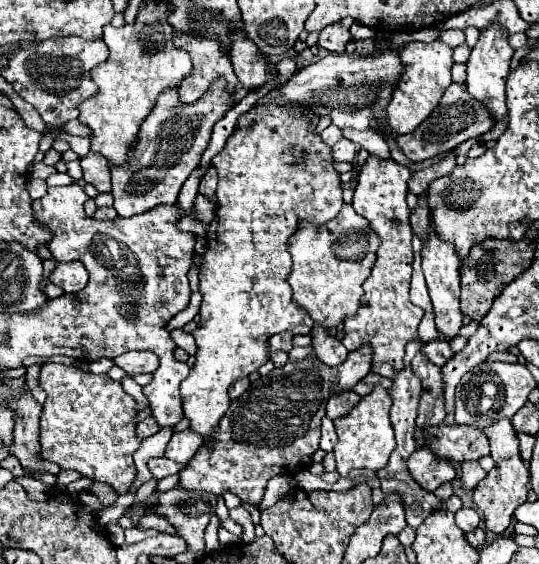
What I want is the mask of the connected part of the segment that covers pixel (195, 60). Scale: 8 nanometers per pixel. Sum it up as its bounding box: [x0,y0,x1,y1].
[174,36,238,104]

